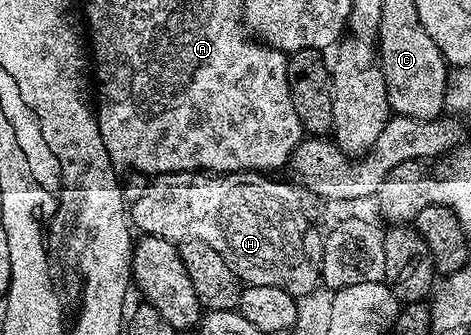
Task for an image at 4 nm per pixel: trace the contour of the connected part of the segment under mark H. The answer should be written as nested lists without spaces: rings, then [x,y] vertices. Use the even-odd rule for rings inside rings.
[[[201,170],[197,172],[166,172],[163,176],[155,176],[150,180],[145,195],[129,205],[128,215],[133,227],[137,231],[139,228],[139,233],[147,236],[162,236],[166,240],[175,242],[185,242],[192,239],[208,242],[208,246],[212,246],[212,250],[216,250],[216,254],[220,254],[220,258],[224,258],[224,262],[228,262],[228,266],[232,266],[232,270],[243,285],[280,286],[284,290],[288,290],[288,294],[292,294],[296,298],[303,298],[302,296],[308,295],[314,287],[319,287],[322,274],[322,242],[324,236],[312,222],[308,222],[308,218],[304,218],[304,213],[300,210],[299,189],[293,183],[290,183],[291,185],[277,184],[276,181],[269,180],[270,178],[269,175],[261,172],[228,172],[225,174],[207,174]]]

